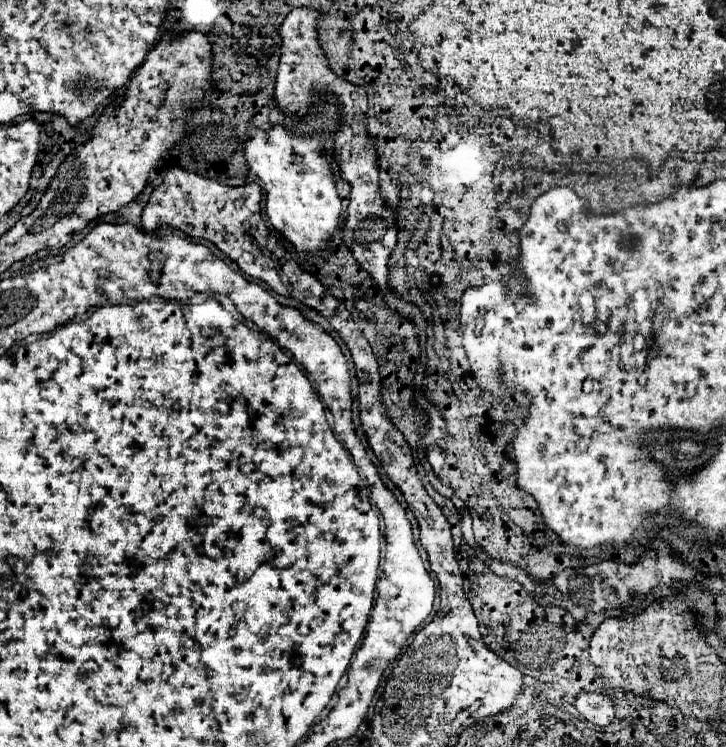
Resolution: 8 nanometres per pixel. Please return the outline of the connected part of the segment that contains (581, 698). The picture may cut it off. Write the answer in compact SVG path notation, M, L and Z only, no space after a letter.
M581 692L575 698L575 708L581 714L587 714L587 720L595 726L607 726L613 720L613 702L599 692Z

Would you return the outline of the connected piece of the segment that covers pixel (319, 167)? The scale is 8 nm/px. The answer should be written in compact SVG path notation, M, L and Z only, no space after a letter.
M249 124L251 140L245 144L249 172L263 182L267 194L269 222L303 254L313 254L325 248L327 238L339 224L341 198L335 190L331 166L321 152L317 136L303 136L299 140L285 126L259 130Z

